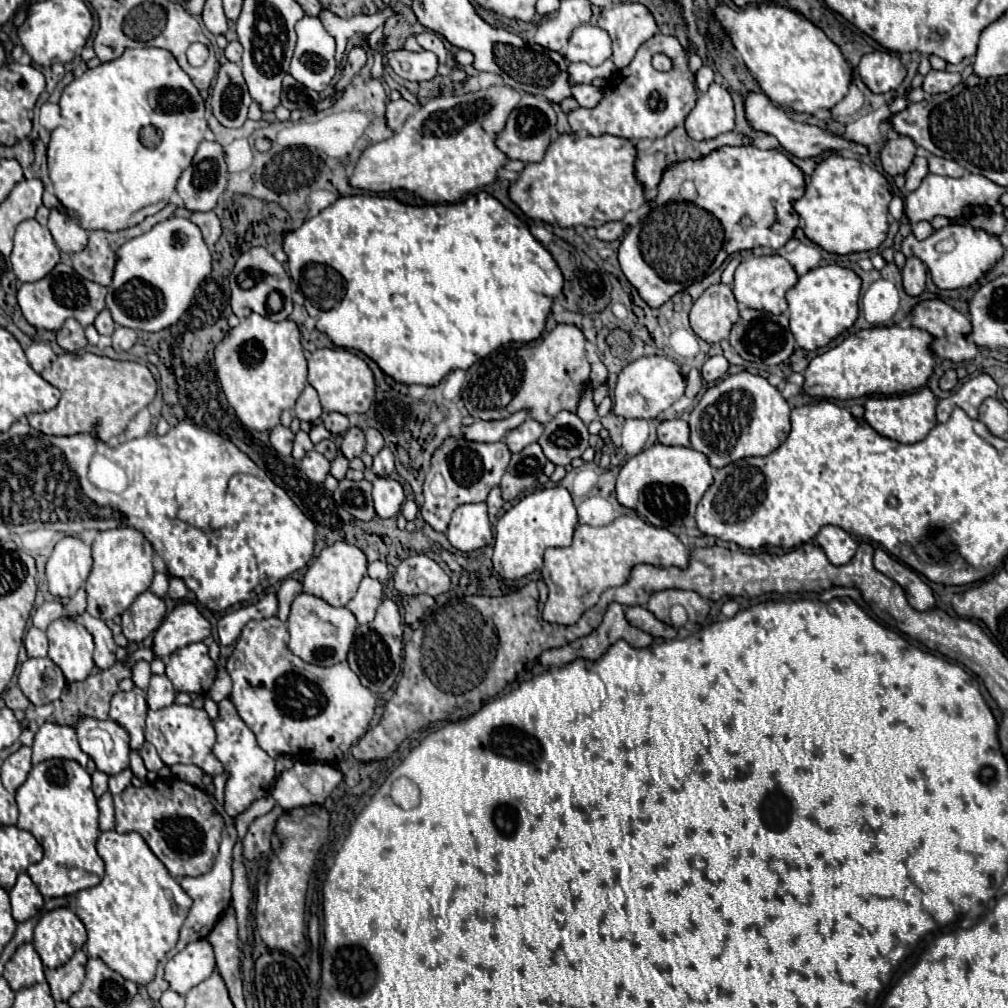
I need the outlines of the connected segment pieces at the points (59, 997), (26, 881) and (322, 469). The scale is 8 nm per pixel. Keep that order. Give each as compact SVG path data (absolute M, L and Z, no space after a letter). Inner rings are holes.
M79 949L63 967L45 970L46 982L55 1001L67 1001L75 991L79 991L85 980L85 963L87 955Z
M27 873L19 875L15 887L9 891L9 899L11 899L13 917L17 923L35 917L43 907L43 897Z
M307 451L307 455L301 459L301 469L305 471L305 475L315 481L315 483L323 483L329 469L331 469L331 463L317 451Z

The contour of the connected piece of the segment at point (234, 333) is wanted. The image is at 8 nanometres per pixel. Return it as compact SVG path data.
M251 313L249 317L241 319L241 323L229 329L227 335L219 341L219 345L215 347L215 367L217 367L217 377L221 381L221 389L229 405L235 409L239 421L251 431L269 431L275 425L279 425L281 413L285 409L295 407L295 401L307 383L307 361L303 357L301 335L297 325L289 319L275 323L257 313Z

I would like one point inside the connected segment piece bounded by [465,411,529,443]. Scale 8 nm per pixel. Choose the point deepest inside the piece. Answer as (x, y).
(485, 431)

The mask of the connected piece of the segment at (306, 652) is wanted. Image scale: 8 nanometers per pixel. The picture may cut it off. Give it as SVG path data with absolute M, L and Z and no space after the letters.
M301 593L295 597L291 605L291 613L287 619L289 629L289 649L293 655L303 659L305 663L319 665L319 667L331 667L341 661L345 661L349 645L353 641L357 619L355 615L345 607L331 607L319 597Z

